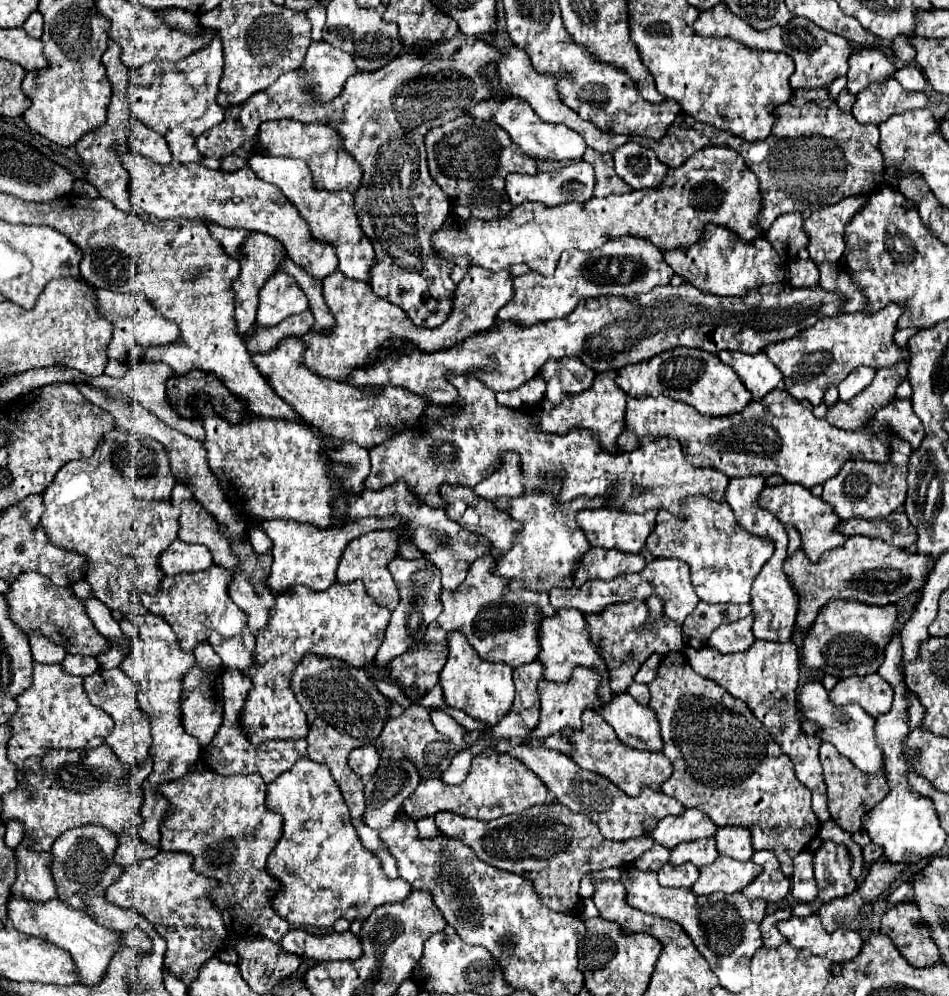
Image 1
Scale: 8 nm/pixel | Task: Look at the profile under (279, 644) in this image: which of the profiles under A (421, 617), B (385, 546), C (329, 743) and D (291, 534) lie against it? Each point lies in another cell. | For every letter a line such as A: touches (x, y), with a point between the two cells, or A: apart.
A: touches (384, 634)
B: touches (366, 592)
C: touches (292, 688)
D: touches (310, 587)

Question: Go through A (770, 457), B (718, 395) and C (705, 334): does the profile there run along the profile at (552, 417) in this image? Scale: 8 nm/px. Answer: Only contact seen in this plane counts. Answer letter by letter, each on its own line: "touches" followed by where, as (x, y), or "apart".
A: touches (624, 426)
B: touches (623, 391)
C: touches (607, 369)

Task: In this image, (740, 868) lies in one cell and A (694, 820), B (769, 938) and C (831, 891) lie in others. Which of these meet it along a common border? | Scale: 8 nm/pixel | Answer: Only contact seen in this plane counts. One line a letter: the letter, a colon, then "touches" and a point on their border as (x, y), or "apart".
A: apart
B: apart
C: apart

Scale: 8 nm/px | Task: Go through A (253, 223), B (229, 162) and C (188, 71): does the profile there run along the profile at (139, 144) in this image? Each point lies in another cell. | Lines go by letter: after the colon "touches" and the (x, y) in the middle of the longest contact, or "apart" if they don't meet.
A: touches (148, 158)
B: apart
C: touches (156, 133)

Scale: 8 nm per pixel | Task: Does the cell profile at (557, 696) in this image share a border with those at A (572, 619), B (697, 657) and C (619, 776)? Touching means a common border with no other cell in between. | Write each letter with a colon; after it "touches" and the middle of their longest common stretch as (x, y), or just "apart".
A: touches (573, 674)
B: apart
C: touches (581, 720)

